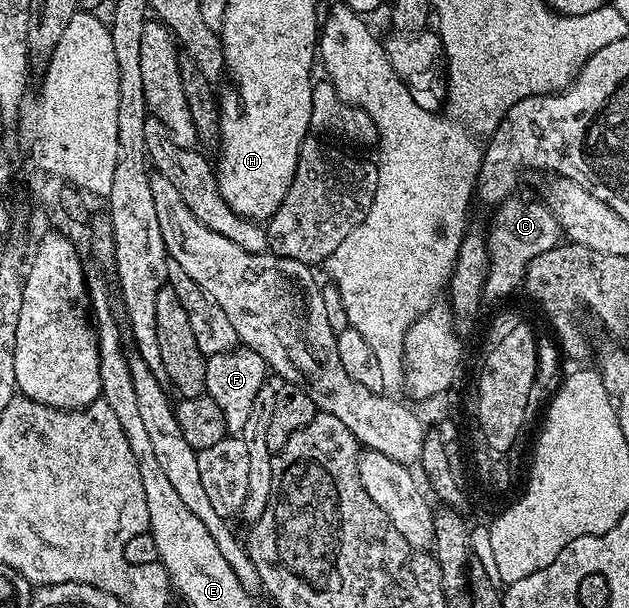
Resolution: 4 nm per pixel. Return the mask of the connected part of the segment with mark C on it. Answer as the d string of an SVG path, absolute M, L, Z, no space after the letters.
M510 196L496 203L493 219L487 229L487 249L489 251L489 274L485 277L484 297L505 298L513 289L525 281L525 272L535 256L543 256L562 241L561 226L555 220L544 201L528 202L525 198Z

